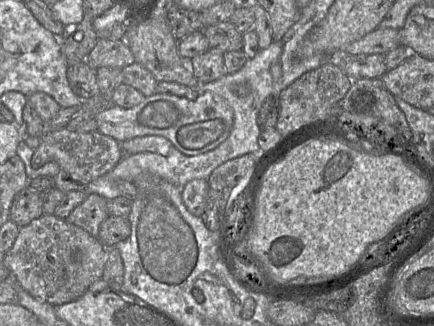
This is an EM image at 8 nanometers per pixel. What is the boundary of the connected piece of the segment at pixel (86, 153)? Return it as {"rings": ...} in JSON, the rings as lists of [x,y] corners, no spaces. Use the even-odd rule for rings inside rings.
{"rings":[[[64,127],[47,131],[40,137],[41,141],[33,154],[33,166],[40,167],[47,162],[56,162],[67,171],[73,179],[88,185],[115,168],[124,156],[121,143],[99,131],[77,132]]]}

